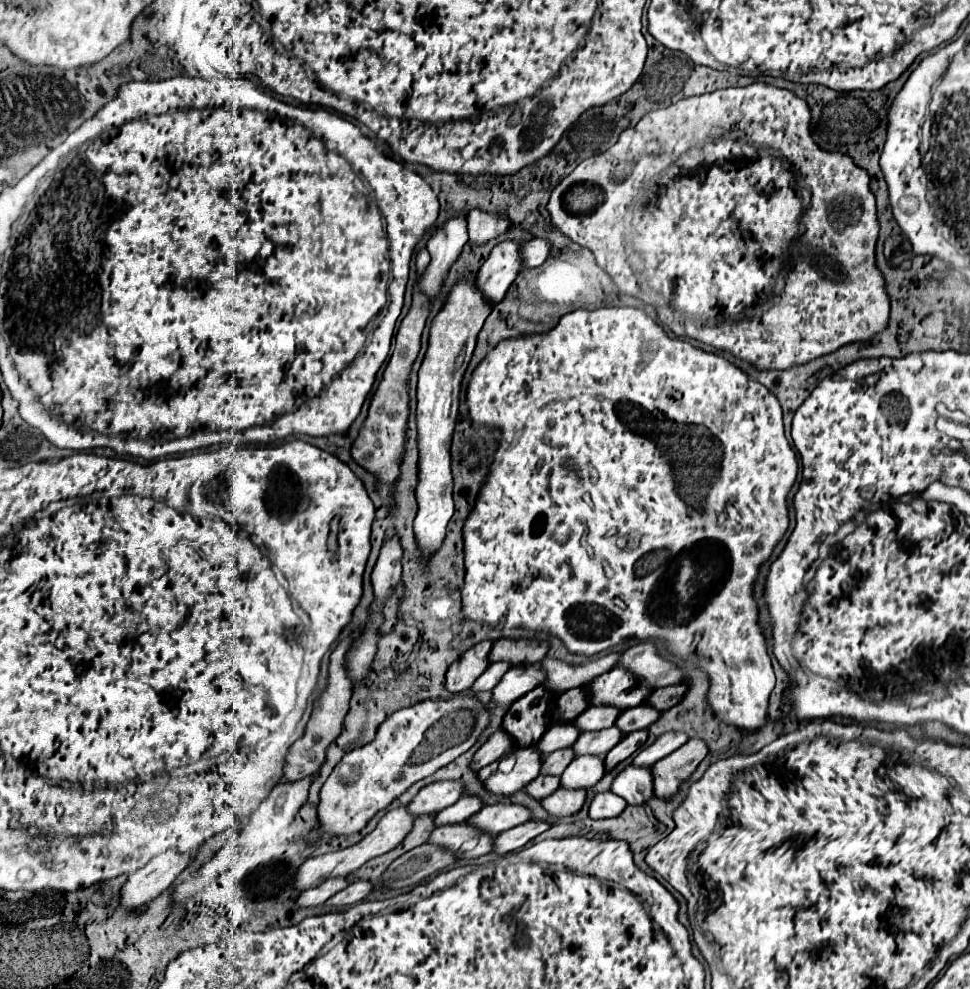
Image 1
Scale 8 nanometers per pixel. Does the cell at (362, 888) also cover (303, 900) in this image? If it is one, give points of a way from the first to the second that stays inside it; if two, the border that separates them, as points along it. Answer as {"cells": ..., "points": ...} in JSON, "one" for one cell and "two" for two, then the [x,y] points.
{"cells":"two","points":[[324,905],[332,896],[335,896],[335,893],[338,893],[339,891],[341,891],[341,889],[347,888],[347,885],[349,883]]}

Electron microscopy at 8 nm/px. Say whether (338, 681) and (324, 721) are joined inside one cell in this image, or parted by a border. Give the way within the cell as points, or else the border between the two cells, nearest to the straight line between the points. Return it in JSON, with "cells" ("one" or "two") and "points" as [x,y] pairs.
{"cells":"one","points":[[339,704]]}

